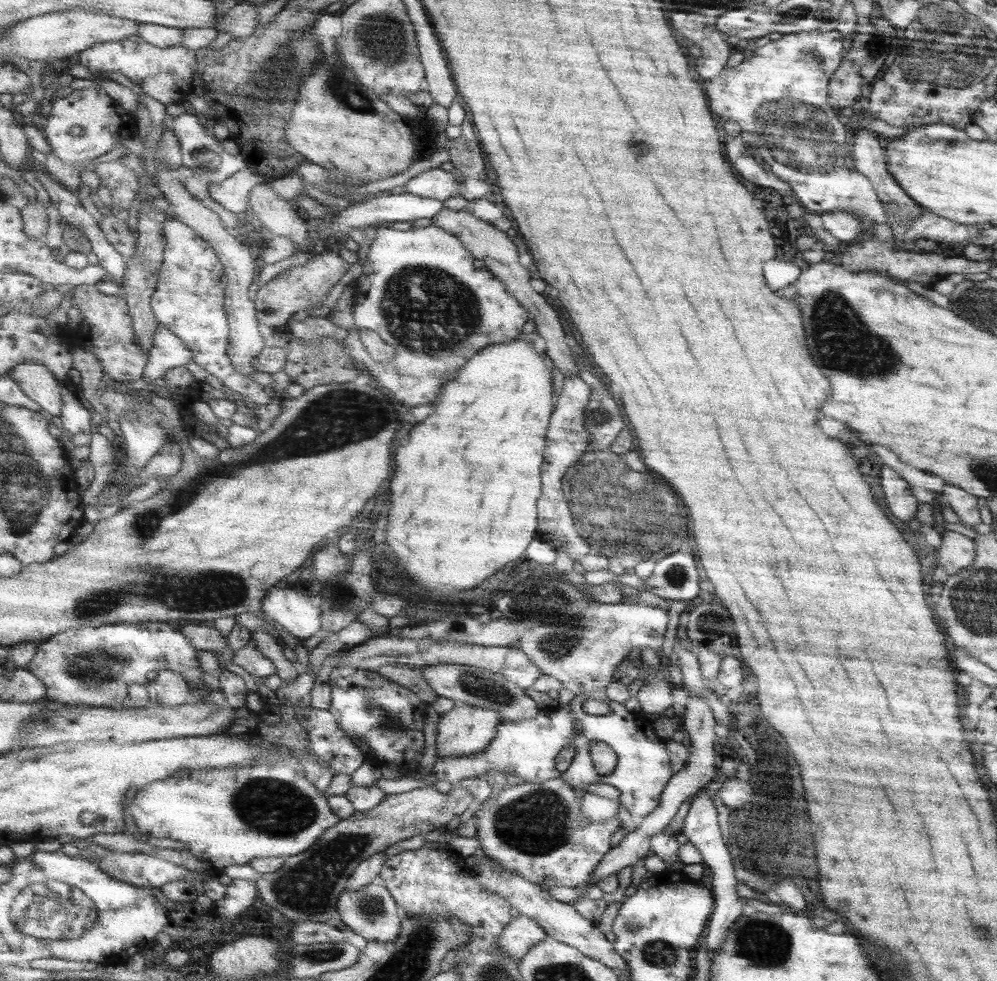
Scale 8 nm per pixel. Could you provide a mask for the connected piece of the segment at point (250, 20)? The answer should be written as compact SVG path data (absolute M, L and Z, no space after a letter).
M240 1L218 20L216 28L220 33L229 32L232 40L250 37L259 26L257 12L257 7L253 4Z

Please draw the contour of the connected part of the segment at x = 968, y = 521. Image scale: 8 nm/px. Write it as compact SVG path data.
M947 483L942 485L940 493L942 496L945 496L947 506L957 515L959 522L965 528L973 528L981 522L977 497L973 497L964 490L961 490L961 488Z

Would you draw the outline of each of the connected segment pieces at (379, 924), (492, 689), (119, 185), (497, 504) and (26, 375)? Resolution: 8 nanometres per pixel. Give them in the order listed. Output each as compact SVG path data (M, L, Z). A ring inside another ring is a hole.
M380 876L360 889L345 887L344 892L339 895L337 910L346 928L360 934L370 942L377 943L393 942L400 938L402 924L404 924L404 919L408 918Z
M450 664L425 666L424 678L438 697L444 697L459 704L495 710L499 713L502 723L533 719L542 711L539 704L521 686L507 680L501 674L491 673L484 668Z
M119 160L99 163L95 172L100 179L99 185L111 193L114 204L129 212L142 187L138 174Z
M518 337L509 344L495 344L493 348L485 348L485 352L479 352L477 356L473 356L473 360L469 360L469 366L465 365L452 380L453 384L444 386L445 392L442 390L441 396L437 400L437 412L431 414L431 418L427 418L423 424L419 424L411 432L407 446L397 448L397 472L390 482L391 508L389 508L386 543L391 546L391 550L397 558L397 566L403 568L401 577L409 579L409 584L405 584L405 587L413 589L414 594L431 592L431 594L439 594L445 598L455 598L459 592L473 590L497 572L505 569L507 562L519 562L519 558L523 556L527 546L538 536L538 500L542 494L541 464L544 464L544 452L547 448L549 418L552 418L556 406L553 406L555 390L553 390L551 370L545 362L547 354L543 350L535 348L529 341L530 338Z
M26 360L13 367L8 375L36 402L38 409L45 410L52 416L60 416L64 407L64 383L47 365L36 360Z

